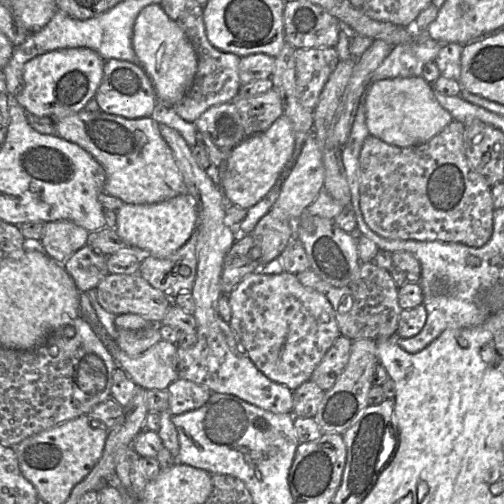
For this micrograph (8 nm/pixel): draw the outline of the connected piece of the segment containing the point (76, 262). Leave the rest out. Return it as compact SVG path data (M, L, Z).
M88 244L70 255L62 265L80 292L95 289L109 274L107 256L94 251Z

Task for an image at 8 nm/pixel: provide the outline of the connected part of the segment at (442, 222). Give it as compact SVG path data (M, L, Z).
M452 120L430 140L409 147L398 147L368 135L359 155L359 202L369 228L387 239L443 241L481 247L493 230L491 187L469 164L463 143L465 125Z

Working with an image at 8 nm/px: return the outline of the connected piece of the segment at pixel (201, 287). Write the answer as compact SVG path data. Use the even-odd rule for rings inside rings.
M158 124L158 130L174 155L188 194L194 199L197 209L197 273L191 290L195 301L193 314L197 321L197 341L190 347L177 346L178 376L206 386L212 392L237 395L273 413L292 413L293 391L286 385L269 379L256 367L248 354L239 348L238 335L218 311L218 300L223 294L220 285L223 261L237 239L235 228L225 224L226 208L230 203L226 201L221 188L198 165L181 134L165 124Z

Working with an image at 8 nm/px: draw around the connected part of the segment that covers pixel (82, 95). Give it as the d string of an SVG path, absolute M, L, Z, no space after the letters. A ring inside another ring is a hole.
M76 47L48 51L27 61L23 67L21 89L12 96L26 113L47 116L53 120L74 114L84 109L87 102L94 98L103 77L105 60L89 48Z

